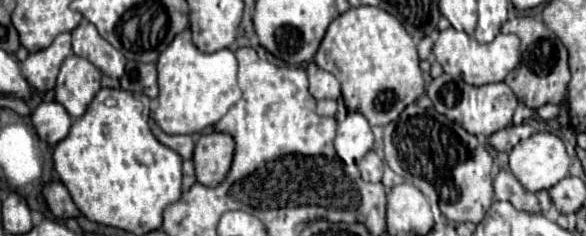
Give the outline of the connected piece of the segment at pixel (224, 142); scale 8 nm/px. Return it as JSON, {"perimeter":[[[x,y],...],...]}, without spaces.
{"perimeter":[[[226,133],[202,135],[194,147],[196,181],[206,187],[216,187],[226,177],[234,155],[234,139]]]}

